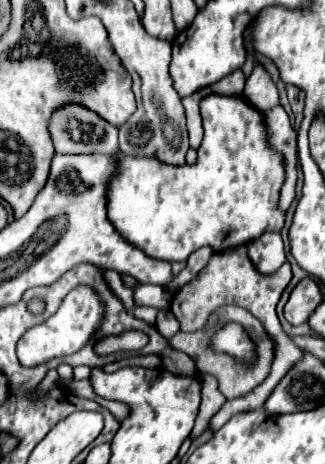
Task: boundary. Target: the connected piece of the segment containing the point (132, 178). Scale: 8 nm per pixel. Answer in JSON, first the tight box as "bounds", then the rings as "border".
{"bounds":[108,96,286,262],"border":[[[206,96],[200,104],[200,114],[204,120],[204,140],[198,148],[198,160],[194,164],[182,164],[182,166],[172,166],[172,164],[164,164],[162,160],[156,160],[154,156],[124,156],[124,152],[116,154],[116,162],[118,168],[112,174],[110,182],[108,182],[108,218],[114,224],[114,228],[136,248],[140,248],[144,254],[148,254],[154,260],[166,260],[166,262],[186,262],[188,256],[192,252],[196,252],[198,248],[204,246],[212,246],[214,252],[224,252],[224,250],[232,250],[238,246],[244,246],[252,240],[256,240],[256,236],[262,236],[264,232],[280,232],[284,228],[284,220],[286,220],[286,212],[280,210],[278,206],[278,198],[280,198],[280,188],[284,184],[284,176],[286,176],[286,164],[284,164],[284,156],[280,156],[280,152],[276,152],[270,144],[268,144],[268,128],[264,124],[264,114],[256,108],[252,108],[252,104],[248,104],[248,100],[244,96]]]}

